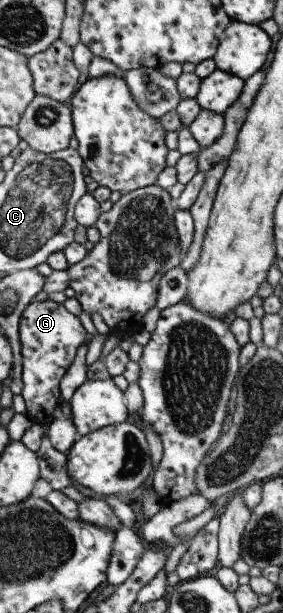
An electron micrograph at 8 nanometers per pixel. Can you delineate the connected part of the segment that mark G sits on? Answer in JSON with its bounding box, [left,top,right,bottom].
[18,299,87,426]

